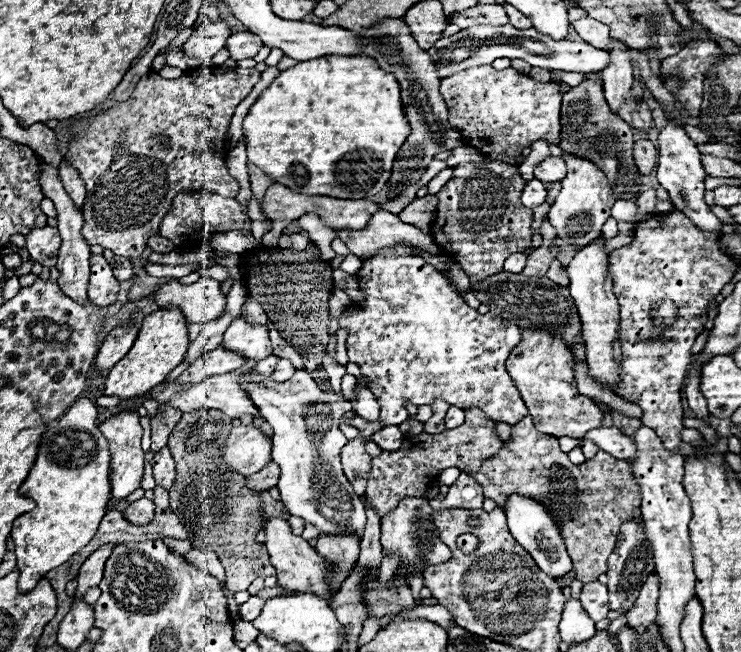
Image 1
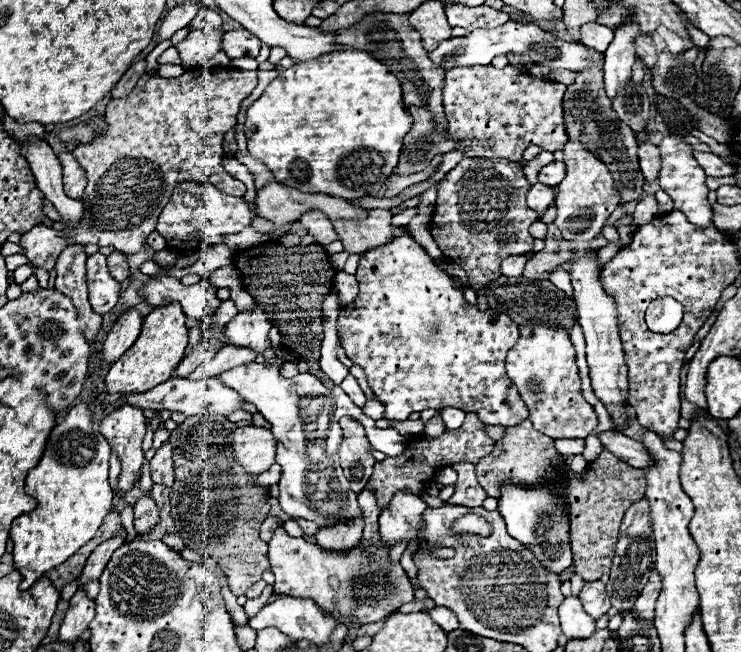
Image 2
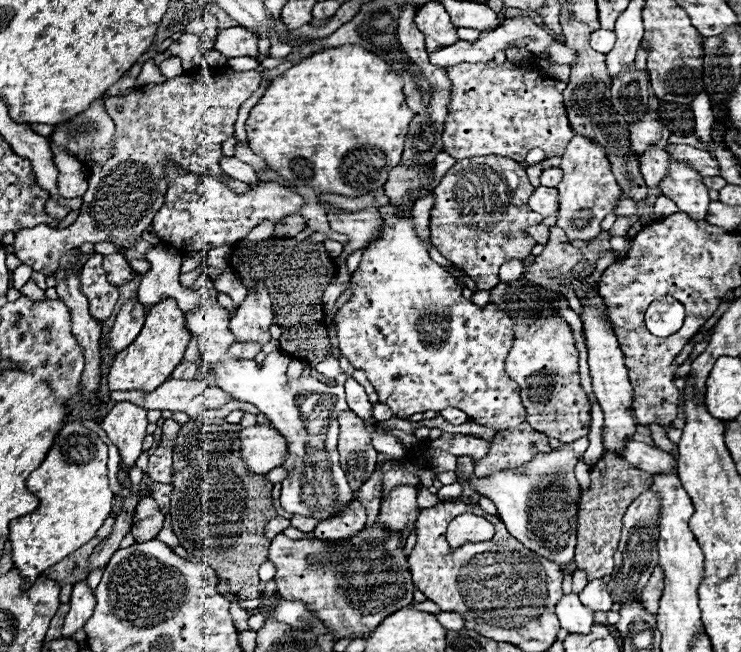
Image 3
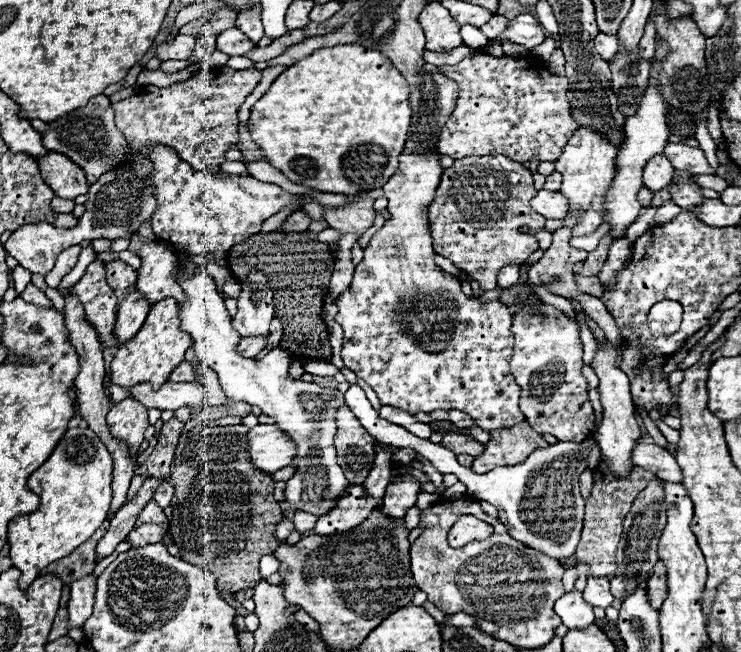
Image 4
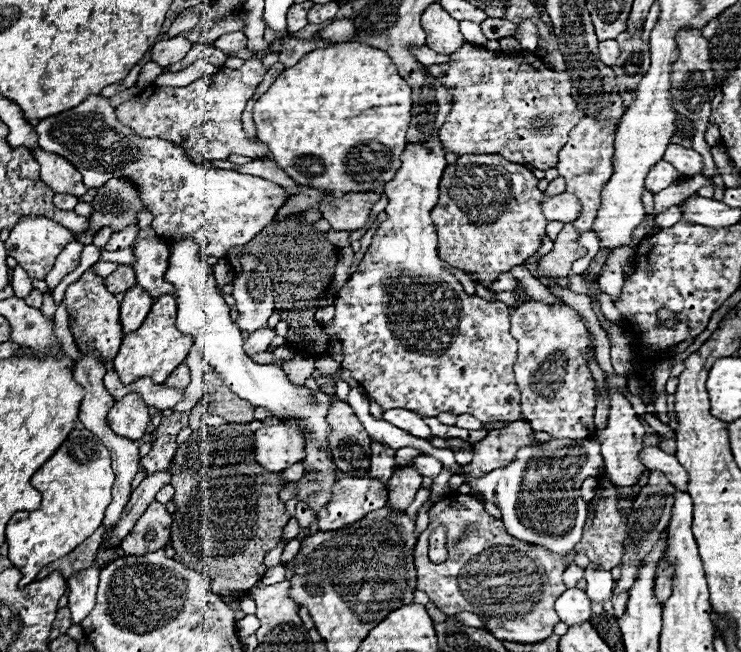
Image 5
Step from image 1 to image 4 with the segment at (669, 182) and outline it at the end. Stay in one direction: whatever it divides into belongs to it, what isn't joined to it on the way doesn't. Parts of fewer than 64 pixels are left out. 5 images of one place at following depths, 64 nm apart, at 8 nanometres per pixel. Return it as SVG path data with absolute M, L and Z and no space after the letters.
M676 170L670 186L668 186L670 194L672 194L672 200L684 208L684 210L692 210L694 206L702 204L704 196L702 196L702 188L698 188L694 184L694 174L680 174Z

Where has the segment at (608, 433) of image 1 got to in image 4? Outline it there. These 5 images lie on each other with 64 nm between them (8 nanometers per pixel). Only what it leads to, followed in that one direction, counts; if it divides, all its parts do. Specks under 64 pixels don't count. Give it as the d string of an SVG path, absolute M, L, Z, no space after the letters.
M638 444L632 452L632 460L636 466L650 470L656 478L664 482L682 482L682 470L676 464L676 458L656 444Z

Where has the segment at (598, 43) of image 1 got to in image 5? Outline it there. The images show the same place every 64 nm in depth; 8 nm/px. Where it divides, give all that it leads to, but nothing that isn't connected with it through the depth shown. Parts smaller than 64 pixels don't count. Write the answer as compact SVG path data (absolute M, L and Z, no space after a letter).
M606 40L606 42L600 42L598 48L600 48L600 60L602 60L606 66L612 68L612 66L616 64L618 56L620 56L620 46L618 46L618 42L616 42L616 40Z

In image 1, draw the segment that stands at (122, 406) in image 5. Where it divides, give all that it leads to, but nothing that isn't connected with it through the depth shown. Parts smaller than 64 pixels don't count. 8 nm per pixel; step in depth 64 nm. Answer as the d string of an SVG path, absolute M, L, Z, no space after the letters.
M124 410L124 412L116 414L116 416L110 416L106 422L102 422L100 432L108 438L110 452L112 452L112 474L110 474L110 484L112 484L110 506L112 506L114 502L130 496L134 490L140 488L142 468L144 468L144 452L140 448L140 440L142 440L140 416L138 416L138 412Z

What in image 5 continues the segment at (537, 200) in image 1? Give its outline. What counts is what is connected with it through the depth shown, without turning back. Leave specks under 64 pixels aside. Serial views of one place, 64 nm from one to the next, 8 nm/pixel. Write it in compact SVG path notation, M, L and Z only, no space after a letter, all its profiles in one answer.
M564 192L564 194L558 194L558 196L546 196L544 202L542 202L542 212L552 222L570 224L580 216L582 206L580 206L580 202L574 194Z

